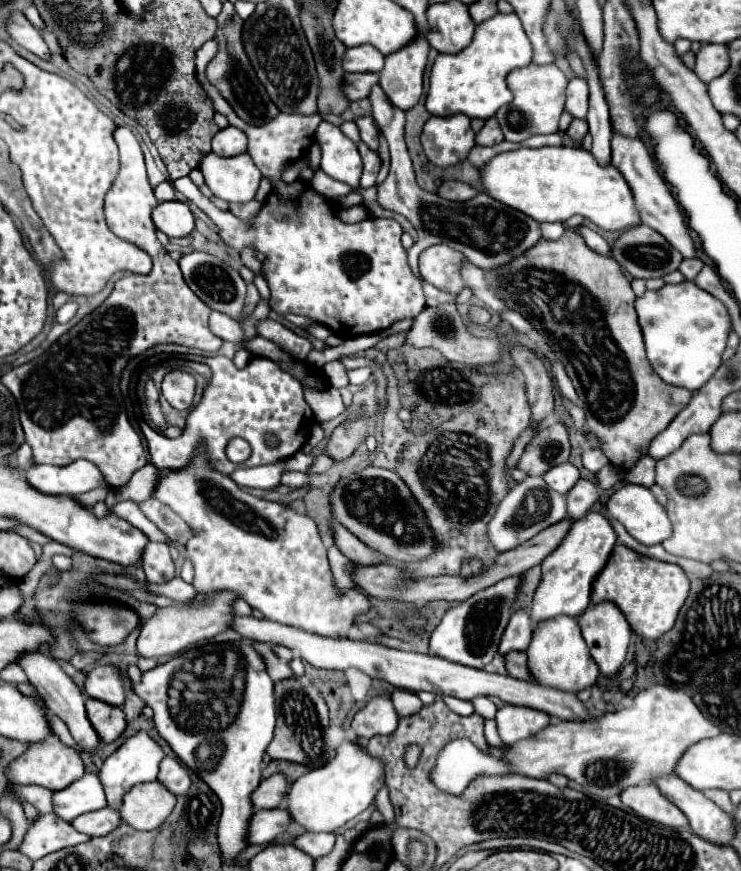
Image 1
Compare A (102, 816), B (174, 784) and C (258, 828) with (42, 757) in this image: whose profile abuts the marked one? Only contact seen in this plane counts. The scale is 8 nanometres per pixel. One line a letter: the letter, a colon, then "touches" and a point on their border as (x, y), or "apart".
A: apart
B: apart
C: apart

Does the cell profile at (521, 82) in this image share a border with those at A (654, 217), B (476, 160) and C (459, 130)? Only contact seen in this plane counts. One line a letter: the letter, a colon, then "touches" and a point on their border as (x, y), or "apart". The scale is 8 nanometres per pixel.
A: apart
B: touches (513, 141)
C: apart

